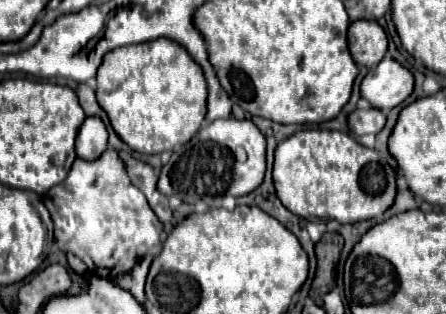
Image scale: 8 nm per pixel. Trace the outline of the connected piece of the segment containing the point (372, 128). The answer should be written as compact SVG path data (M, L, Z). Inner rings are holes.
M377 108L369 110L353 110L347 118L347 126L353 134L377 134L385 126L385 114Z

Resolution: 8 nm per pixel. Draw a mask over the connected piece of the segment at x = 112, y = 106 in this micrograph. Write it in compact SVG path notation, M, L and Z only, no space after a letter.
M169 38L107 52L97 70L95 92L115 134L139 154L161 154L163 150L173 150L177 144L185 144L201 126L207 110L203 70L181 44Z

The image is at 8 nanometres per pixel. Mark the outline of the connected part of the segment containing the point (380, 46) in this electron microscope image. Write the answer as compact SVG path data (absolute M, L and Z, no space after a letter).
M353 20L347 30L347 46L358 70L366 67L368 72L387 52L387 36L377 22Z

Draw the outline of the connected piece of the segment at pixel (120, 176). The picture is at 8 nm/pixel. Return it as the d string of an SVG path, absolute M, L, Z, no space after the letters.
M107 150L93 162L77 158L67 180L51 188L43 196L43 204L55 226L55 246L61 252L81 258L89 272L99 278L113 280L115 276L129 272L161 242L163 224L151 208L147 208L143 192L127 180L127 172L115 150Z

